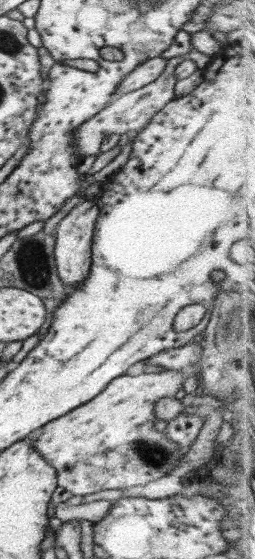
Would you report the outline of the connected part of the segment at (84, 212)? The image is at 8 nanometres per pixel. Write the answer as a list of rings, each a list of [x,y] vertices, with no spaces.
[[[82,199],[58,224],[58,231],[54,232],[55,247],[54,260],[56,270],[68,293],[83,284],[83,280],[90,274],[91,242],[96,219],[98,218],[98,202]]]

